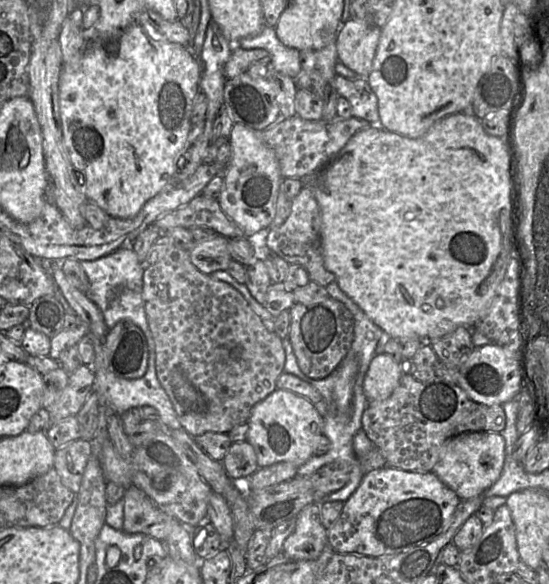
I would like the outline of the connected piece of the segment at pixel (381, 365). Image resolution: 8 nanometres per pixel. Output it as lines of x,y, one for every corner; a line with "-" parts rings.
384,352
376,355
370,363
364,379
364,393
368,402
389,397
399,384
402,374
402,363
397,363
391,355

